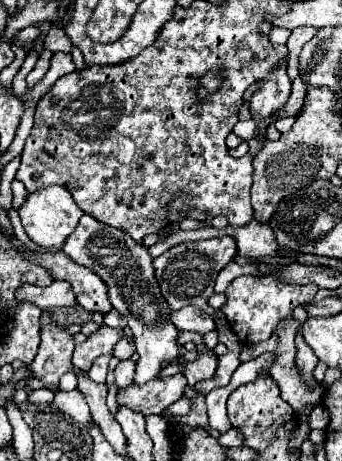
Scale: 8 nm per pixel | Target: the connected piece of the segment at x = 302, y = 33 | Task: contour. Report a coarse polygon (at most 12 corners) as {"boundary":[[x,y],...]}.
{"boundary":[[297,28],[287,40],[287,74],[295,80],[299,74],[299,54],[317,28]]}

